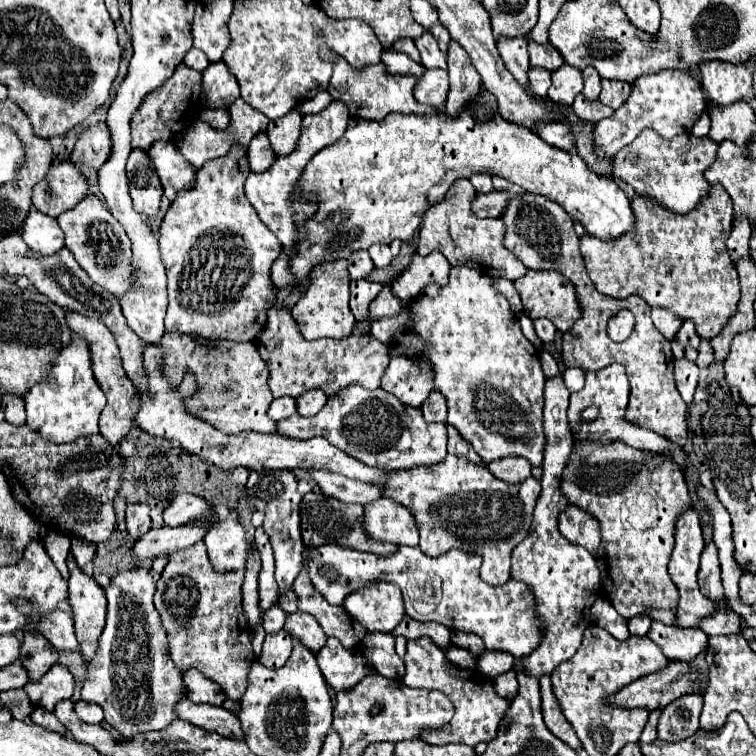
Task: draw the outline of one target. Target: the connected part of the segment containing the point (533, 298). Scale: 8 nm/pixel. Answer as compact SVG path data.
M526 269L526 275L522 275L520 279L516 279L514 287L516 287L516 291L522 297L524 311L526 311L526 315L530 319L546 317L546 319L550 319L558 327L558 331L564 333L580 317L582 307L580 307L580 301L576 299L576 289L558 271L532 271L532 269Z

